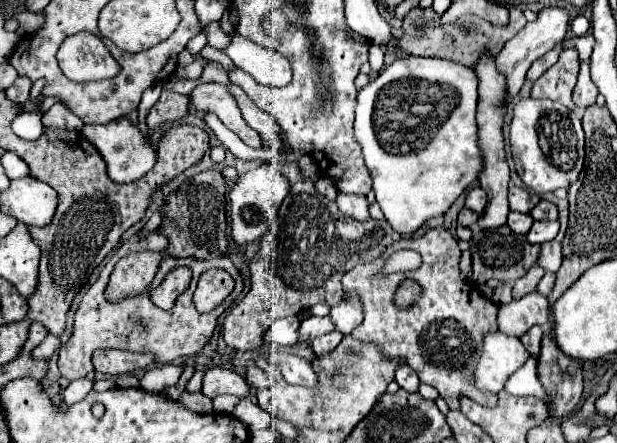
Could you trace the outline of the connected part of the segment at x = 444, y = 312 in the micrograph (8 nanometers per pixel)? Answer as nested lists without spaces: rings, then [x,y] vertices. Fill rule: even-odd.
[[[436,227],[436,229],[430,229],[428,233],[424,233],[418,239],[400,239],[398,243],[392,243],[380,255],[380,259],[374,259],[370,263],[358,265],[358,267],[352,267],[350,271],[346,271],[346,275],[342,275],[341,280],[343,291],[360,291],[360,297],[362,297],[362,303],[364,303],[364,321],[350,335],[354,339],[360,339],[360,341],[372,341],[372,343],[382,345],[384,353],[390,355],[390,357],[404,357],[406,363],[418,373],[422,383],[428,383],[428,385],[438,389],[440,397],[448,403],[448,407],[452,411],[460,409],[460,399],[462,397],[470,397],[470,399],[474,399],[476,403],[480,403],[484,407],[496,407],[496,403],[498,403],[496,395],[480,393],[468,383],[468,377],[474,371],[474,367],[476,367],[476,363],[480,359],[480,353],[482,353],[482,337],[484,337],[484,333],[486,331],[496,331],[498,325],[496,325],[496,305],[492,301],[488,301],[484,295],[480,295],[470,283],[466,283],[460,277],[460,271],[458,271],[460,255],[462,255],[462,251],[458,247],[458,241],[444,227]],[[398,249],[414,249],[414,251],[418,251],[422,255],[422,265],[416,271],[406,273],[406,275],[378,277],[376,273],[380,271],[384,261]],[[406,279],[416,281],[420,285],[422,293],[410,305],[410,309],[398,309],[396,303],[394,303],[394,293],[400,287],[400,283],[406,281]]]

